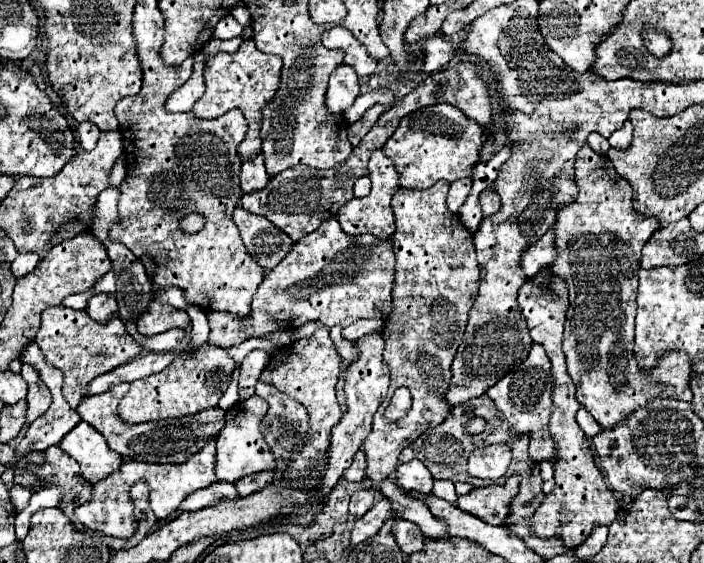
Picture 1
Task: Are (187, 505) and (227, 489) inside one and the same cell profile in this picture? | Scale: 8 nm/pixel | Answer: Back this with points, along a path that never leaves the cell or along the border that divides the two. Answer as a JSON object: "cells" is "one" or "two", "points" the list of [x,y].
{"cells":"one","points":[[207,493]]}

